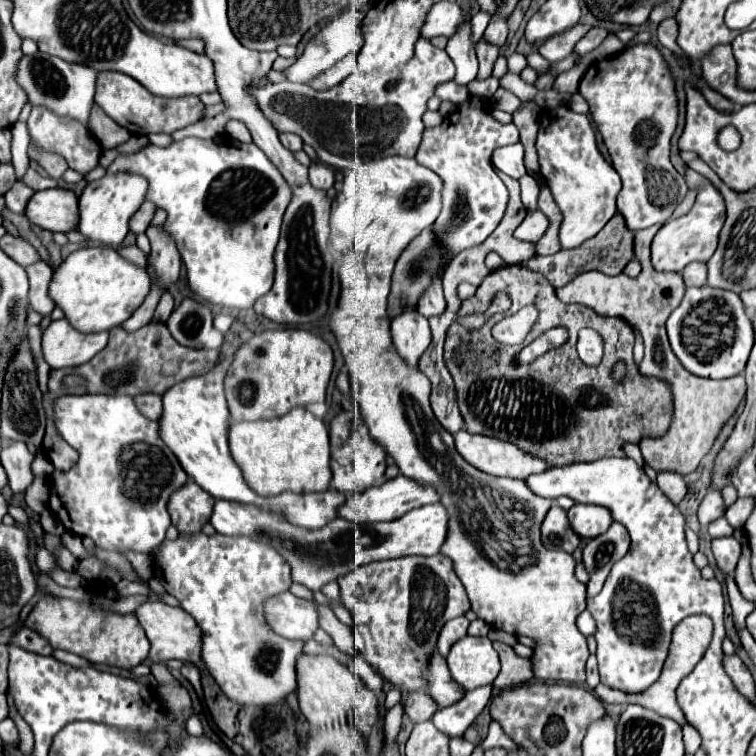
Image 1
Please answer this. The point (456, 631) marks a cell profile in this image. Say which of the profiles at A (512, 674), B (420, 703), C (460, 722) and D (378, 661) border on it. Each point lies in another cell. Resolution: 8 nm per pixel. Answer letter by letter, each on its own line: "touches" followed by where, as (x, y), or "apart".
A: apart
B: apart
C: apart
D: touches (442, 627)

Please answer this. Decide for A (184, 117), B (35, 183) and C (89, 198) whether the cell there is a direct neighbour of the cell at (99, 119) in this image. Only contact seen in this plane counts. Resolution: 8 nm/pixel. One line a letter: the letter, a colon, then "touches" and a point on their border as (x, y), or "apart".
A: touches (112, 119)
B: apart
C: apart

